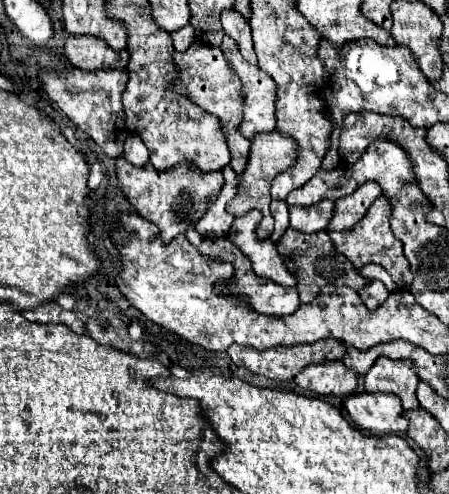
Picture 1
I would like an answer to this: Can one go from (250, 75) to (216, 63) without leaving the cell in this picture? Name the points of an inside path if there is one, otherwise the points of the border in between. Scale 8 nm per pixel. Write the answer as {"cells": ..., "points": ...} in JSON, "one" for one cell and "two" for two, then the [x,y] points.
{"cells":"two","points":[[220,47],[224,56],[238,73],[240,80],[242,80],[244,105],[243,120],[239,129],[244,138],[252,141]]}

